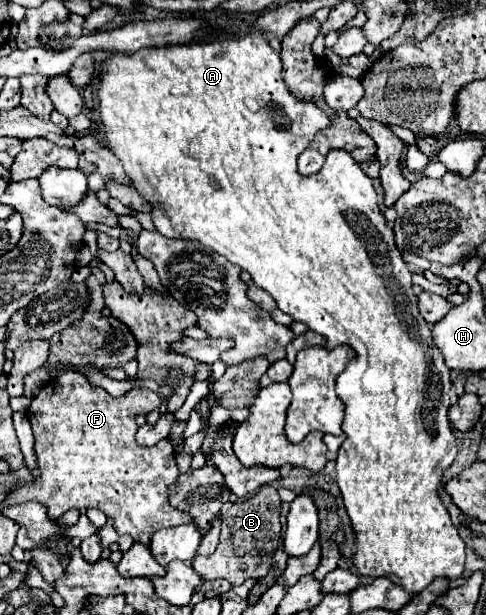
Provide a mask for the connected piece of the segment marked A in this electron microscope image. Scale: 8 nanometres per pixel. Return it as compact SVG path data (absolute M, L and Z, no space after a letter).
M249 33L241 37L223 39L219 43L191 43L191 45L171 45L171 47L143 47L135 53L111 53L107 61L101 63L101 71L97 75L97 99L99 99L99 111L105 131L105 141L111 153L123 161L127 177L133 181L133 187L153 203L153 223L157 231L171 239L187 239L187 241L199 241L205 247L211 247L215 253L227 257L227 261L235 263L243 271L247 271L253 279L253 283L267 291L277 307L291 315L295 321L301 321L309 325L311 331L321 333L327 339L325 347L337 347L337 345L351 345L355 351L355 357L347 363L345 371L337 377L337 395L345 403L345 423L343 431L347 439L339 447L337 453L337 485L343 495L343 505L347 509L347 515L351 517L353 531L357 537L357 551L353 555L353 563L357 565L361 575L369 577L393 577L401 579L399 583L403 589L411 593L423 591L435 577L449 577L457 579L463 573L465 563L465 543L459 537L457 529L451 523L451 517L439 499L439 485L443 481L443 471L455 461L457 457L457 439L453 435L453 429L449 429L449 389L451 389L451 369L445 365L445 359L435 347L433 331L429 323L419 313L419 299L413 293L411 283L411 271L407 263L403 261L401 251L397 249L393 241L393 229L387 227L385 215L379 209L377 193L371 185L371 179L363 173L363 169L353 161L353 157L347 151L331 151L327 155L325 165L319 173L311 177L303 177L297 171L297 157L307 147L307 141L313 139L313 135L321 129L325 129L331 121L329 117L313 103L313 101L299 101L291 97L289 89L285 87L281 76L281 57L271 49L263 33Z

